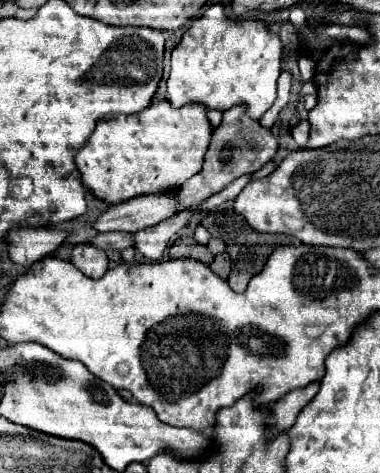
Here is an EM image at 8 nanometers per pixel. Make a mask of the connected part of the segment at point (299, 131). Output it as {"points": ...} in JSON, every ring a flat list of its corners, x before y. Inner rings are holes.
{"points":[[301,120,301,122,293,128,291,136,293,136,293,140,297,142,297,146,303,148,303,146,307,144,307,140,309,140,309,122,307,122,307,120]]}

